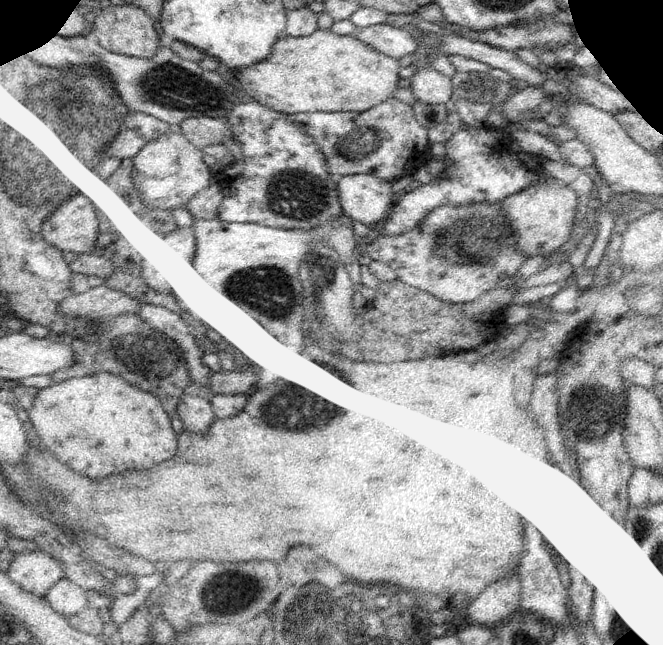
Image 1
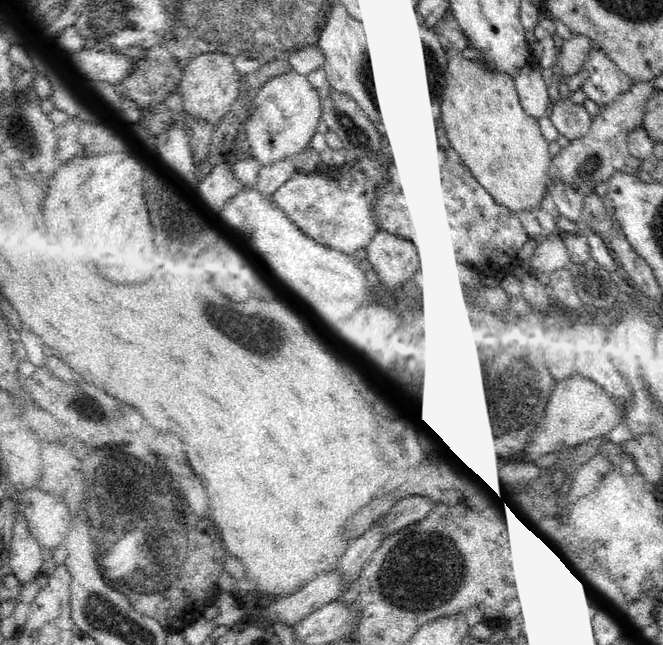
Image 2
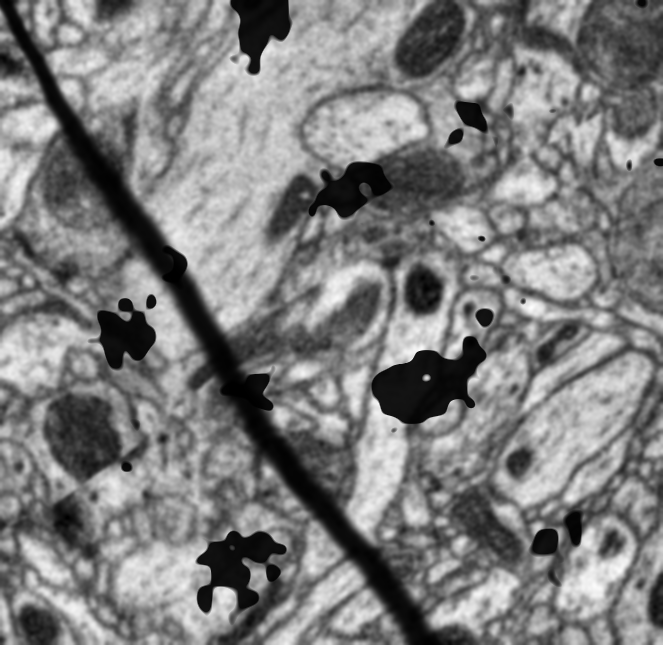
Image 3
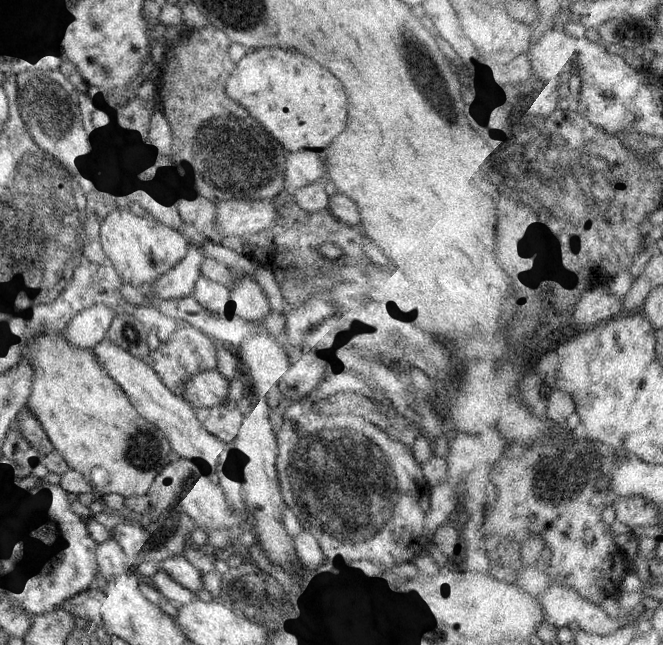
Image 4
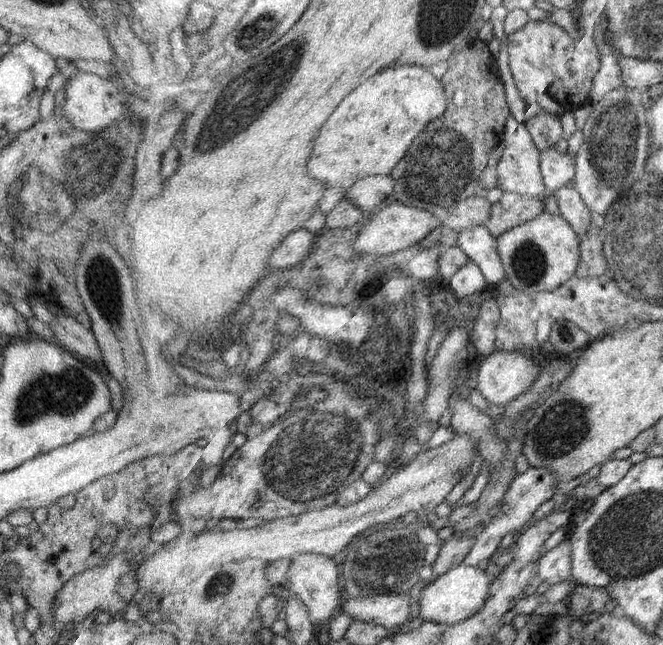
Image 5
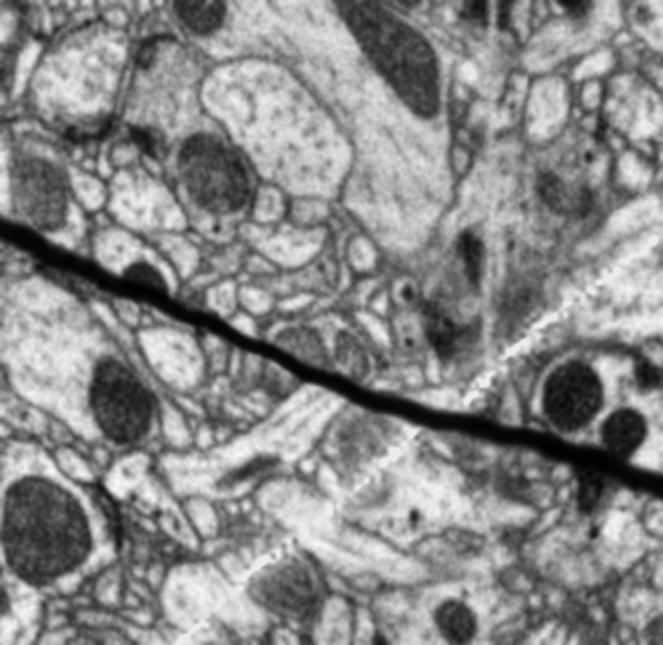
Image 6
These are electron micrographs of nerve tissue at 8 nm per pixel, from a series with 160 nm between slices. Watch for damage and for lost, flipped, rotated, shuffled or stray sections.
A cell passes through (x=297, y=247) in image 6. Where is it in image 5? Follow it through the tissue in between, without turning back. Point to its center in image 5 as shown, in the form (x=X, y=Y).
(x=399, y=226)

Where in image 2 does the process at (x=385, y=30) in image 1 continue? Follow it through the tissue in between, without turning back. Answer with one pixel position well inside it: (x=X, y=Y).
(x=569, y=200)

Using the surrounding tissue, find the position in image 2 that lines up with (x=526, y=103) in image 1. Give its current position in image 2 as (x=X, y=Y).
(x=616, y=331)

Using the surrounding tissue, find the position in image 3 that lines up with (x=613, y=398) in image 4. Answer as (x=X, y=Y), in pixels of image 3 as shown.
(x=42, y=363)

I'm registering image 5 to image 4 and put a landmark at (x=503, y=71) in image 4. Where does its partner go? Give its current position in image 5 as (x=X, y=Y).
(x=140, y=110)

